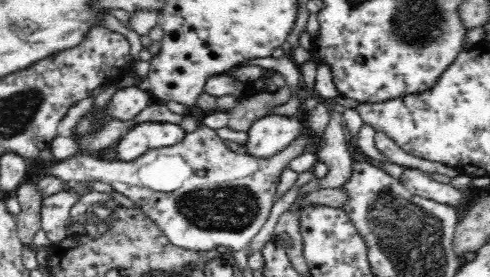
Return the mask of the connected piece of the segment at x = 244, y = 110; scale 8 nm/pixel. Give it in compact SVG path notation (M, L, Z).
M288 86L273 88L243 97L233 109L227 111L229 129L246 132L252 123L272 114L272 109L289 101L291 89Z

